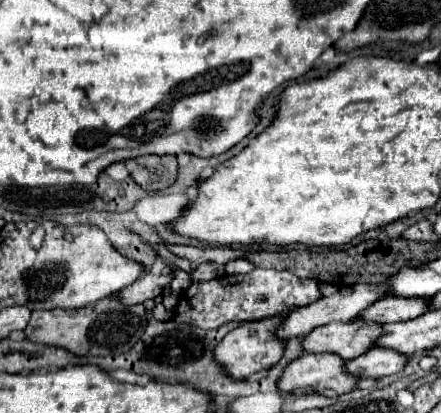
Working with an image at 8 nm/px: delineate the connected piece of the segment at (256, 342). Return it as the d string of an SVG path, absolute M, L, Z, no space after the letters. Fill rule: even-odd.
M280 315L270 317L270 319L262 319L262 321L254 321L254 323L242 323L236 329L232 329L214 349L212 349L212 357L214 361L224 367L226 375L232 379L244 379L252 373L264 371L270 365L274 365L280 357L282 357L282 341L274 339L274 335L270 335L270 323L278 323Z

